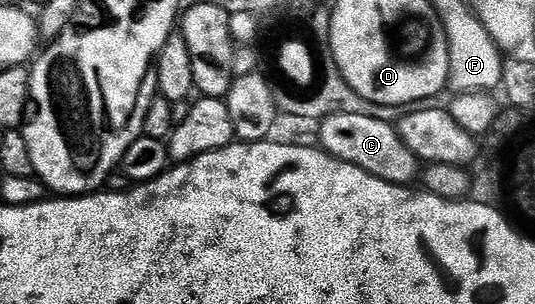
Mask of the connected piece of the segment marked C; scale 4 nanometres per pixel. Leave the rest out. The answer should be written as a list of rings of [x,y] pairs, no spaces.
[[[333,114],[321,119],[319,126],[322,126],[318,130],[318,138],[322,141],[319,142],[321,149],[337,161],[347,162],[349,166],[360,168],[396,186],[406,186],[413,178],[415,181],[419,177],[419,159],[402,143],[402,138],[391,123],[368,116]]]

